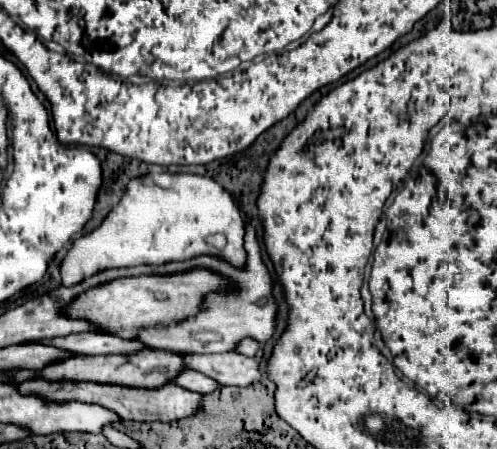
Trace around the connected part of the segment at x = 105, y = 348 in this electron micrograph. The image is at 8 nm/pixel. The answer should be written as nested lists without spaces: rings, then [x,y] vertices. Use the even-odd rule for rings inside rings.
[[[81,332],[81,334],[67,334],[51,340],[41,340],[37,344],[43,346],[57,346],[59,350],[69,350],[83,356],[95,356],[95,354],[129,354],[135,350],[141,350],[141,342],[129,342],[121,340],[111,334],[99,334],[99,332]]]

